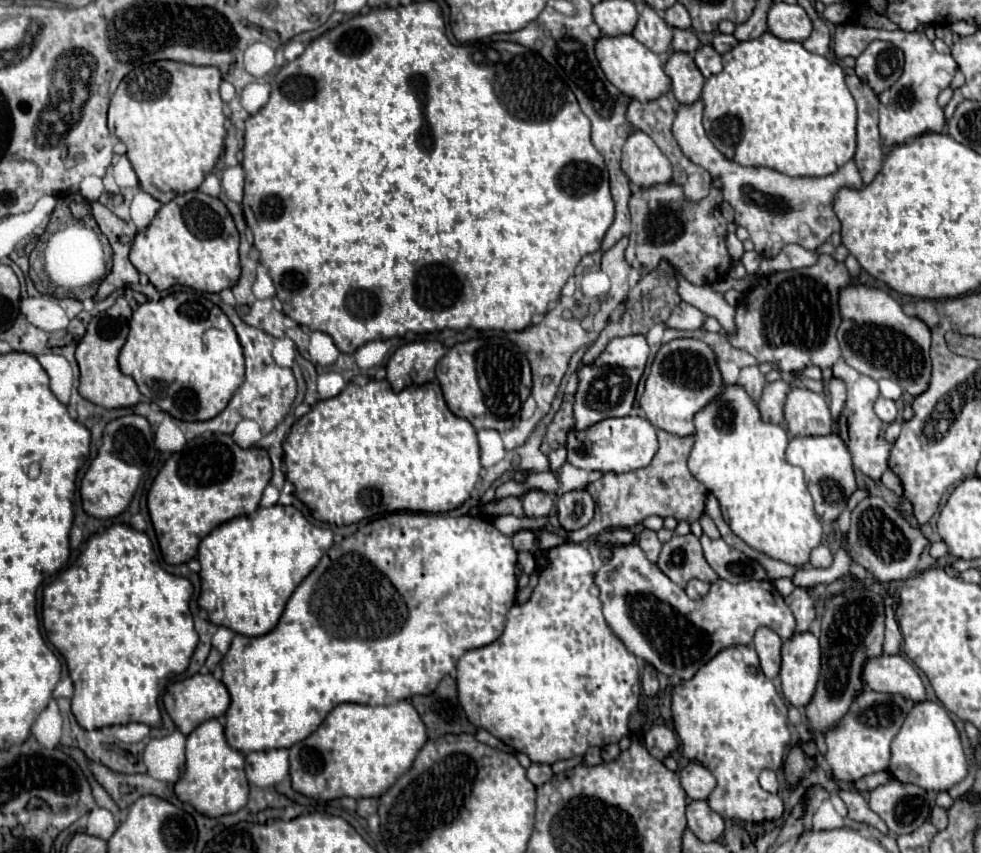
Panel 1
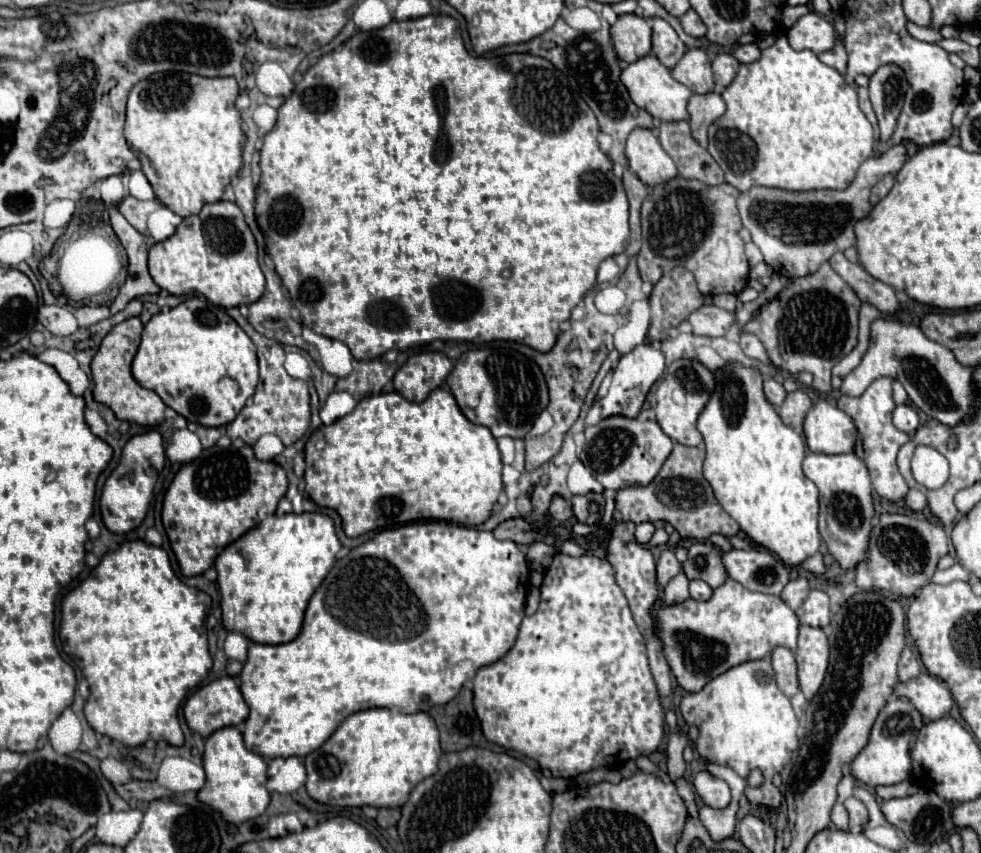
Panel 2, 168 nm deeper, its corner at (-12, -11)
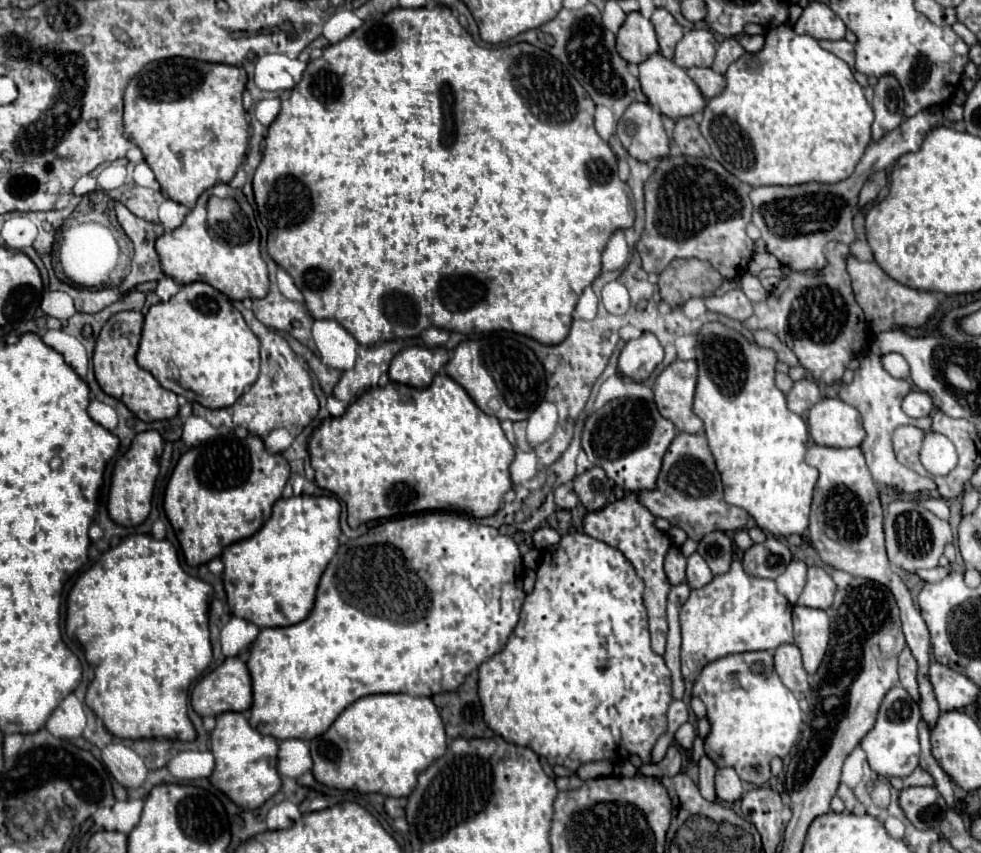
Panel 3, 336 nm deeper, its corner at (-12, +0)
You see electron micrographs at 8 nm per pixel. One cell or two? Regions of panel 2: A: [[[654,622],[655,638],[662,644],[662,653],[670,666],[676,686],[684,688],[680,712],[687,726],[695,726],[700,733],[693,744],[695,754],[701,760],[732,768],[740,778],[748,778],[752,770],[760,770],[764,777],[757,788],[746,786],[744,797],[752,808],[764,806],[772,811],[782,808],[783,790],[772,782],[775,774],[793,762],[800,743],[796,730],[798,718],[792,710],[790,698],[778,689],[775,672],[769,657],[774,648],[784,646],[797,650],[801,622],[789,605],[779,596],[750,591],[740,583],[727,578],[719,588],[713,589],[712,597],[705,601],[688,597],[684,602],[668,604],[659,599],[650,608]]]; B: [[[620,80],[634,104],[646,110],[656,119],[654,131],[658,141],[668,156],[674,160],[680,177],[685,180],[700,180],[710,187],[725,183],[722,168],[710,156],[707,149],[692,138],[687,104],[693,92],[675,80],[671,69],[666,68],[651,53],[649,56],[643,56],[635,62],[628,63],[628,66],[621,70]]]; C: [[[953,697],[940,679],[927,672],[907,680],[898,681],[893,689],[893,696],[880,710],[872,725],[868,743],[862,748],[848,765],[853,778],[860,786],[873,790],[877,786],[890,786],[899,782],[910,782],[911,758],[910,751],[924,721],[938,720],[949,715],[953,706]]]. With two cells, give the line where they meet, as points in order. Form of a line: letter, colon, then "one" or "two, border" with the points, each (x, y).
A: two, border (768, 657), (749, 659), (733, 665), (716, 675), (704, 687), (684, 694)
B: two, border (688, 119), (661, 119), (656, 121)
C: two, border (893, 694), (895, 697), (907, 699), (924, 720)

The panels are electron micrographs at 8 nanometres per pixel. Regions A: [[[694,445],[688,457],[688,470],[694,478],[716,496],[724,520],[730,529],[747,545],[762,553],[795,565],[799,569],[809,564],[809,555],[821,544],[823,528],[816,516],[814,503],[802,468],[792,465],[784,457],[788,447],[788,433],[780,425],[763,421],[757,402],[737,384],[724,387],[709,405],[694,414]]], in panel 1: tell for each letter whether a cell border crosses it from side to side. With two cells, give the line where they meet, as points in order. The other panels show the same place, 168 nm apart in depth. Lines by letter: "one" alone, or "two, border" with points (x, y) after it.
A: one

